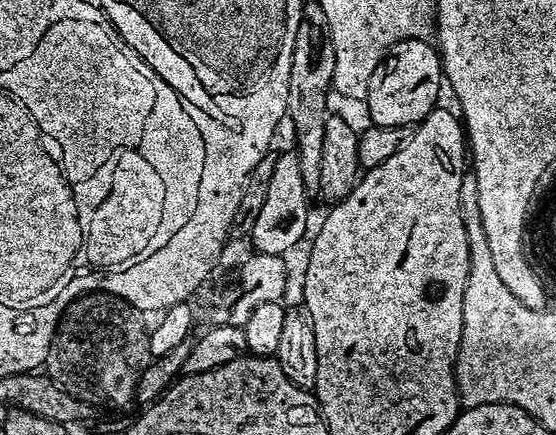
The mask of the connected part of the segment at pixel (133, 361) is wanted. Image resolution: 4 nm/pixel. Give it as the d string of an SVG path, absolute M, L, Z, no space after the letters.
M106 291L106 293L86 293L83 297L78 297L70 306L61 310L58 325L54 328L54 338L50 341L50 350L46 356L46 364L44 366L45 372L55 381L68 395L74 396L80 401L84 401L90 406L100 407L100 405L126 405L135 396L138 388L138 380L142 377L142 373L146 370L146 366L150 364L152 358L150 355L150 335L148 332L148 325L142 322L143 314L139 312L135 306L131 305L129 301L125 301L123 297L116 296L113 291Z

